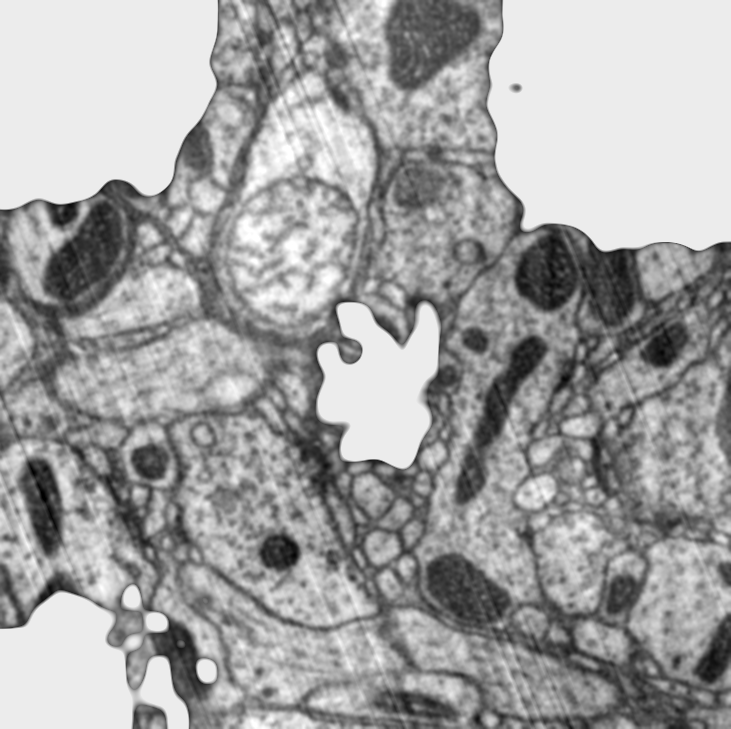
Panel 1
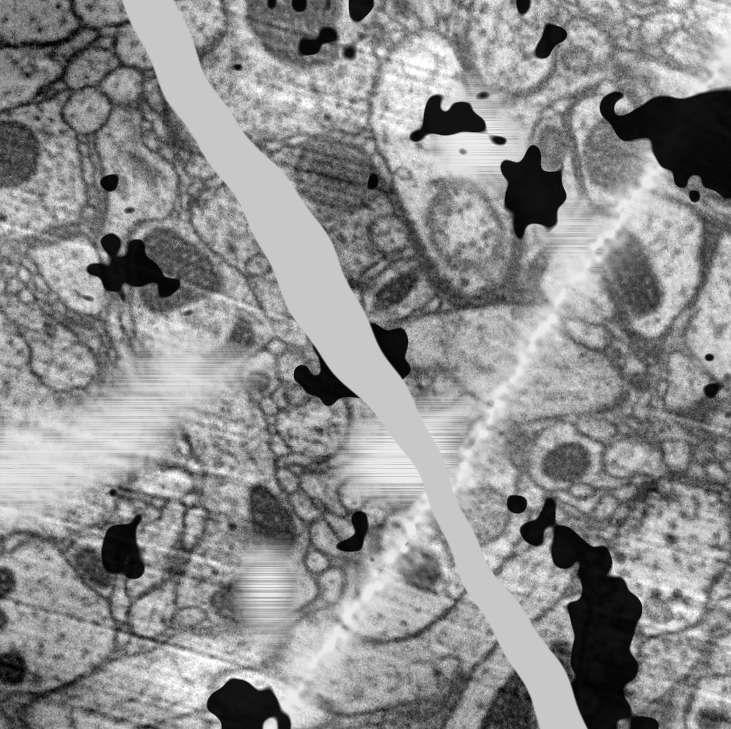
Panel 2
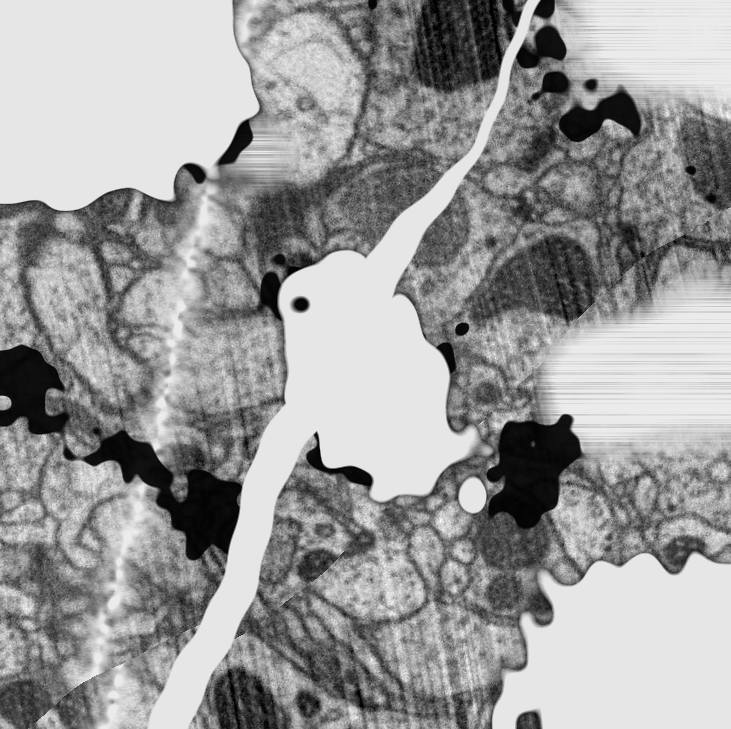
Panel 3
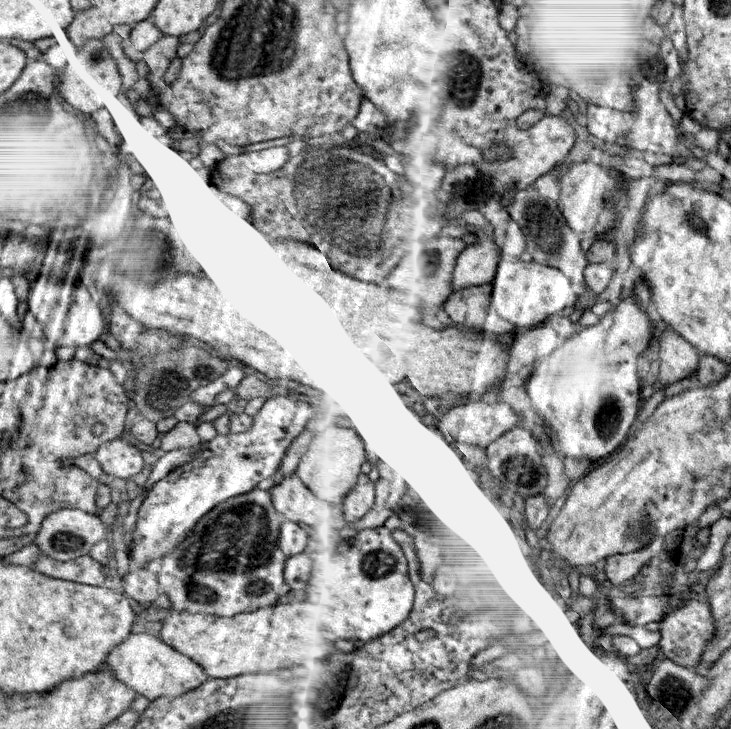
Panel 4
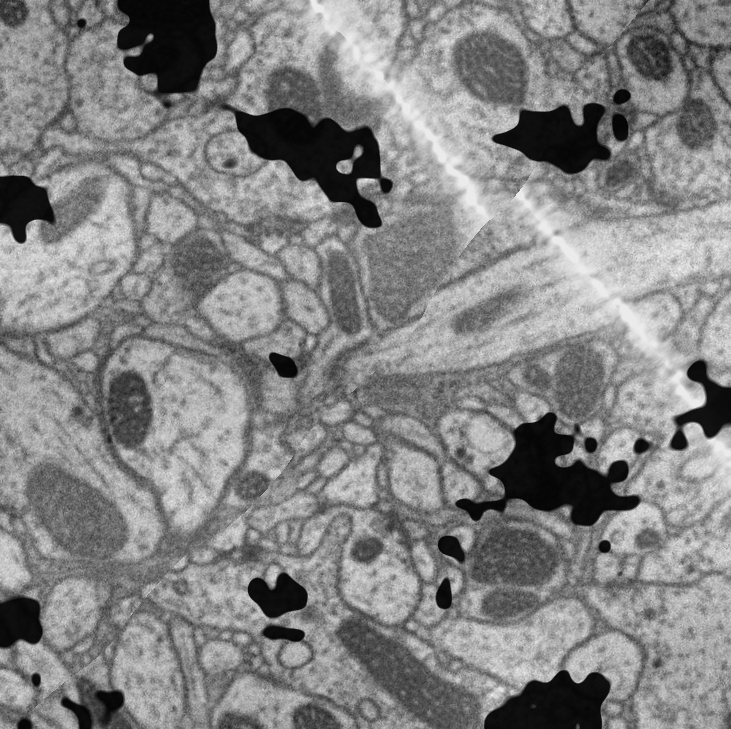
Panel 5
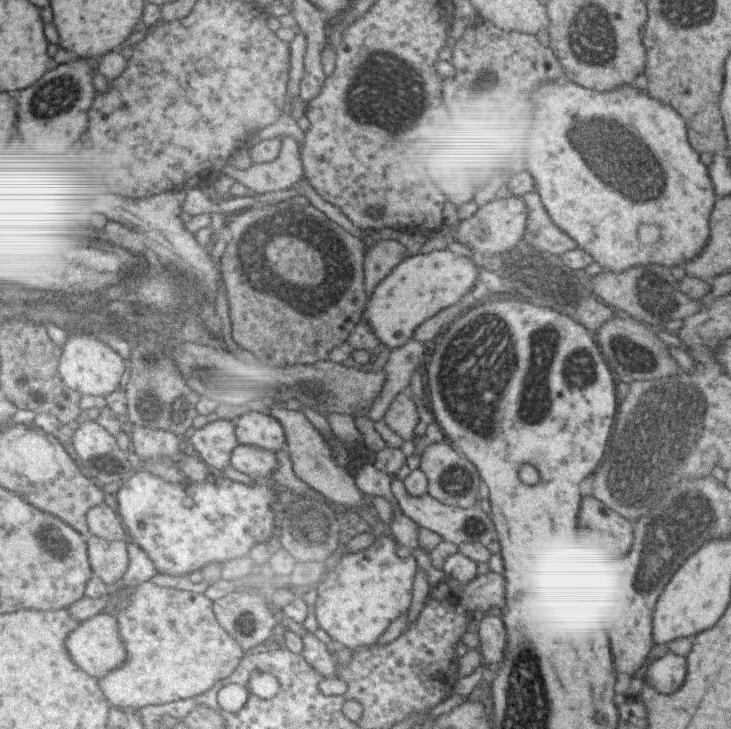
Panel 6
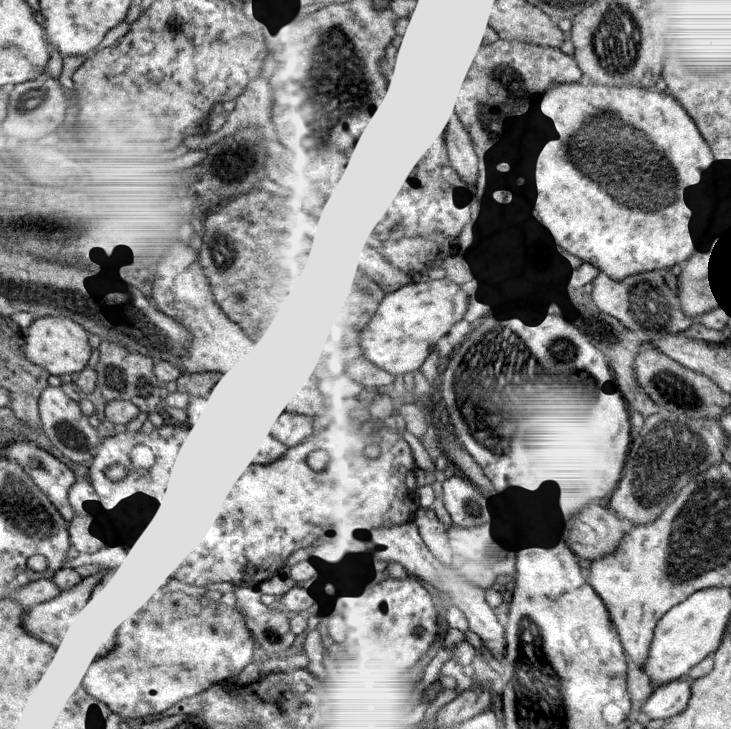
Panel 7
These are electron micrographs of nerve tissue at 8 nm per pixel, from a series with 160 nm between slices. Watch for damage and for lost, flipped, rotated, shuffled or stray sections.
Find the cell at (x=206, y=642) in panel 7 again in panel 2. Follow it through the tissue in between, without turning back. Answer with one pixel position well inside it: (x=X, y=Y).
(x=349, y=674)

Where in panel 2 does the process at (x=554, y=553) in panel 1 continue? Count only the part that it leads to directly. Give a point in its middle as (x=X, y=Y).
(x=152, y=546)

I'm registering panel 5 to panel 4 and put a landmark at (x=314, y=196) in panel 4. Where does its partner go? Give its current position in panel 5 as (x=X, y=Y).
(x=442, y=239)

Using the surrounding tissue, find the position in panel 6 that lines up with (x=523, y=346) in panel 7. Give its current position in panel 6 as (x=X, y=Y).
(x=510, y=326)

